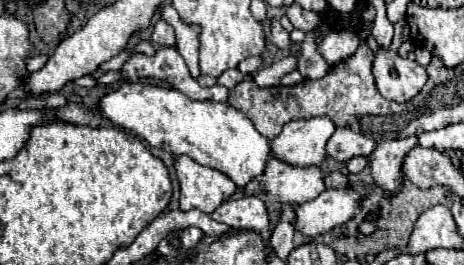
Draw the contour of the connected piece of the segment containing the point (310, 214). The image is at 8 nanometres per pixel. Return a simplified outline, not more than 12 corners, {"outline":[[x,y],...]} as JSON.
{"outline":[[353,188],[325,190],[295,210],[295,230],[325,234],[361,212]]}

